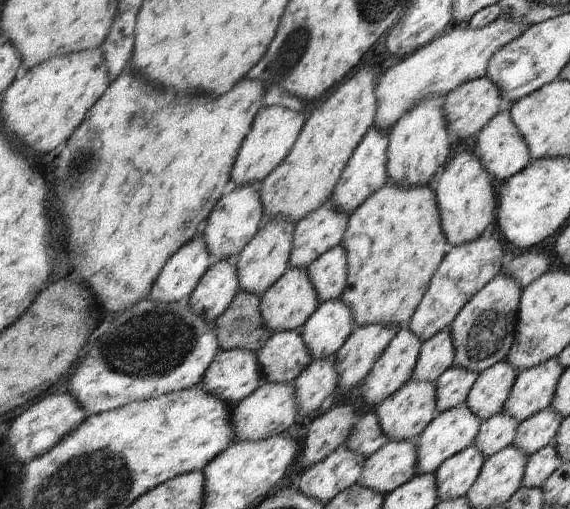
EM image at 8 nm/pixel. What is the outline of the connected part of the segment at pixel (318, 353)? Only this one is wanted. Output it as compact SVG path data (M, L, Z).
M338 298L320 303L300 333L313 360L327 359L342 348L355 327L349 306Z

